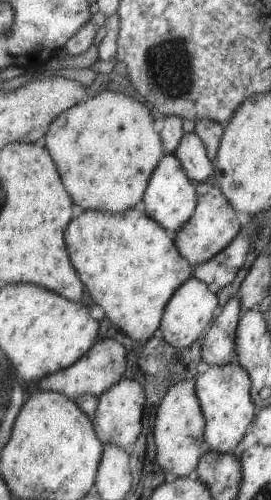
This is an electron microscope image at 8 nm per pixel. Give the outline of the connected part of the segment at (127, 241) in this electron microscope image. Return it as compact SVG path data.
M134 208L118 213L82 211L66 225L64 241L73 268L84 287L90 291L93 302L102 307L104 317L108 318L112 325L138 344L144 343L153 335L154 330L159 327L164 306L174 291L193 273L189 261L179 254L172 234L161 228L145 211Z

